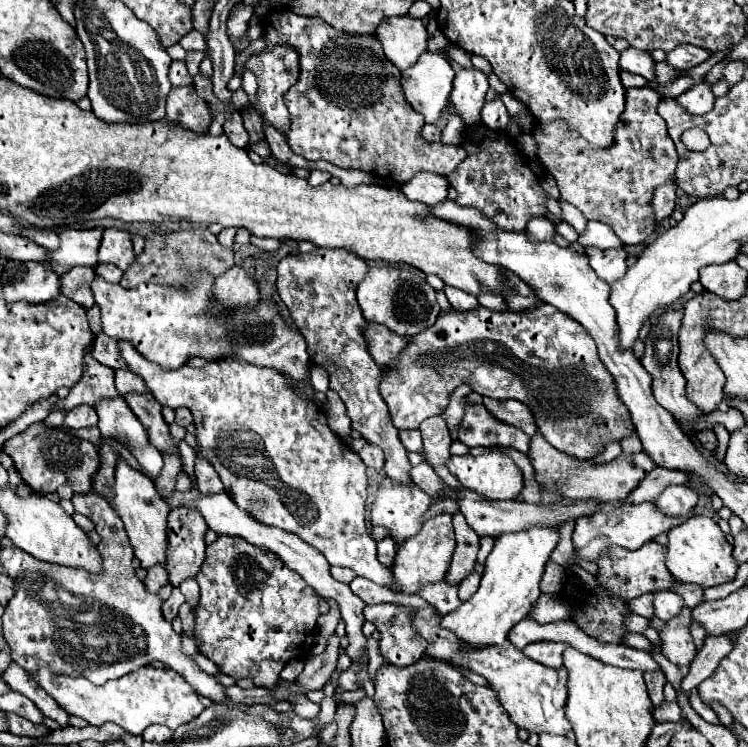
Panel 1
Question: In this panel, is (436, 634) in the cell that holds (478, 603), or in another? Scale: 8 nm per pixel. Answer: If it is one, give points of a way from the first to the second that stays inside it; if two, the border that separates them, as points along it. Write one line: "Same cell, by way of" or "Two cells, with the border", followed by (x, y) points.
Two cells, with the border (462, 601), (461, 606), (457, 610), (442, 616), (441, 626), (452, 630), (457, 635), (457, 638), (462, 640), (467, 646), (478, 648), (489, 645)

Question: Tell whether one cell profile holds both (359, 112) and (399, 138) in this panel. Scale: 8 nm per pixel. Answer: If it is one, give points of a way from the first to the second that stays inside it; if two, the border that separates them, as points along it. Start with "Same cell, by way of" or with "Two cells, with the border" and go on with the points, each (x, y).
Same cell, by way of (380, 124), (398, 136)

